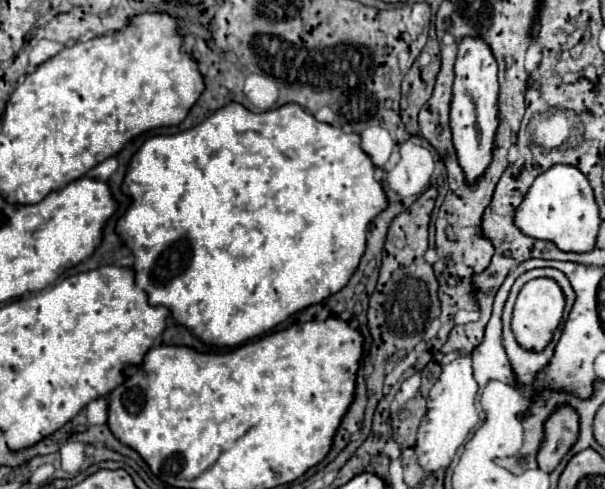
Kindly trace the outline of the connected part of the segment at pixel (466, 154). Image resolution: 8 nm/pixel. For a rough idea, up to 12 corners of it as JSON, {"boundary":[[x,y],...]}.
{"boundary":[[459,42],[451,130],[469,184],[485,174],[495,130],[497,62]]}

